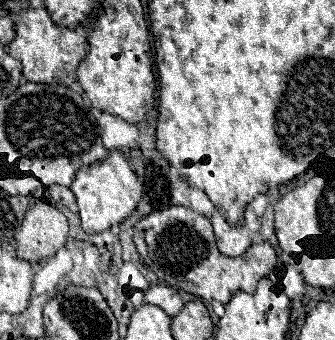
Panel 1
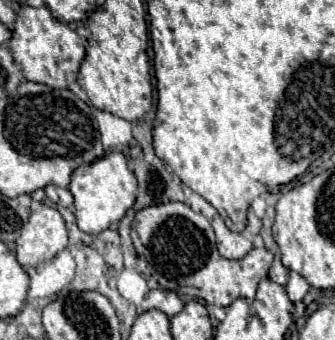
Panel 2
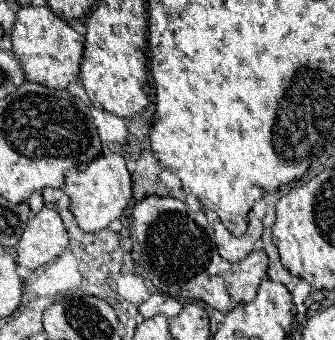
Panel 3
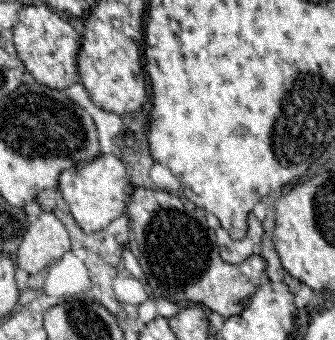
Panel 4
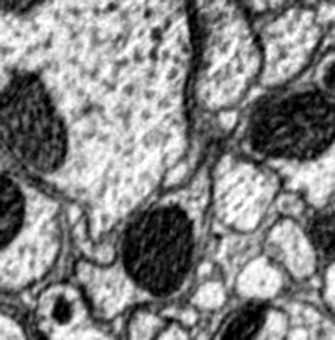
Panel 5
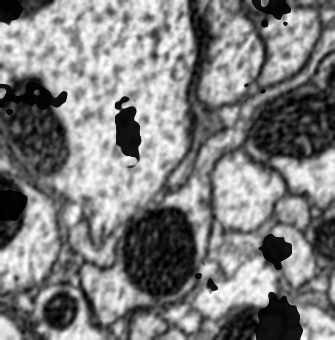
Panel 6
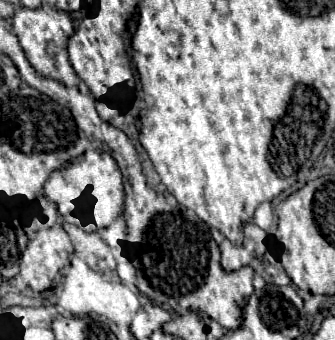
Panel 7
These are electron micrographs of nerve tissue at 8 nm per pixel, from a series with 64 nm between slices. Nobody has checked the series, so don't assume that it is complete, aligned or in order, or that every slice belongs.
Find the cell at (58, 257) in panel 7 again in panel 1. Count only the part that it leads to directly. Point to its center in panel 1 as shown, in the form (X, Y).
(44, 231)

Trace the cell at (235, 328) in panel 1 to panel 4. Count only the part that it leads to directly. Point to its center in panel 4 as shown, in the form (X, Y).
(259, 334)

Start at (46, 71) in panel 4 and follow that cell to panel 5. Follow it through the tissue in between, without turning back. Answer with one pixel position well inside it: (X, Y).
(291, 38)

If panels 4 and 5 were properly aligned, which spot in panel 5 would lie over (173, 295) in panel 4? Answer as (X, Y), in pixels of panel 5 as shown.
(161, 295)

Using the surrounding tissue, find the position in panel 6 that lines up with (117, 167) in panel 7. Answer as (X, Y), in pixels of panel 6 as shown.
(217, 167)

